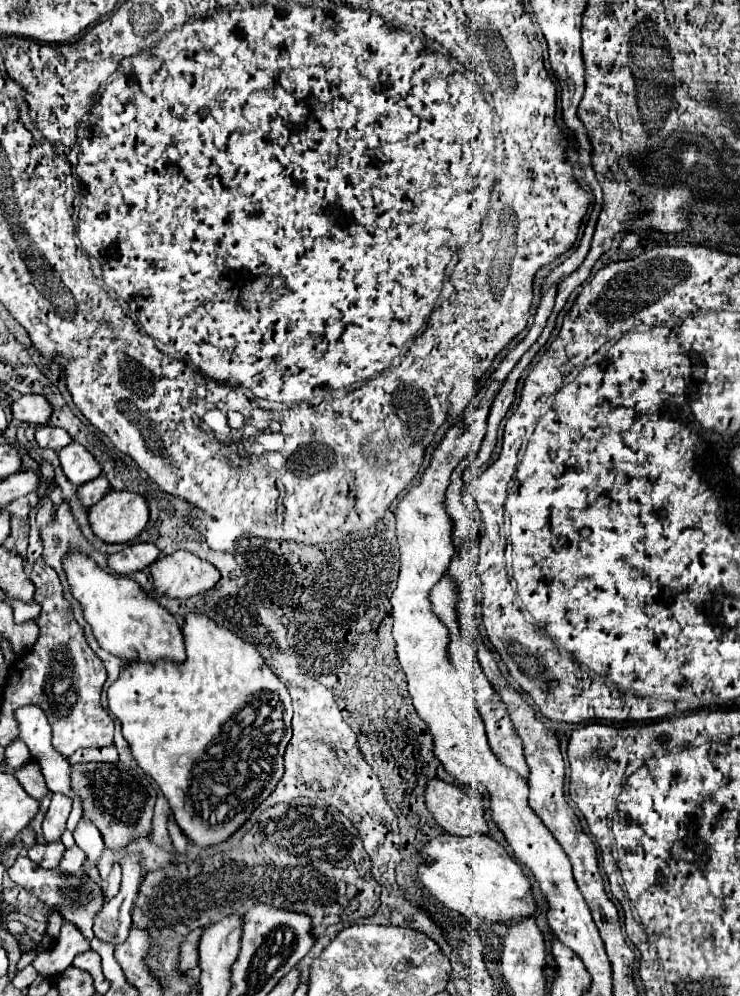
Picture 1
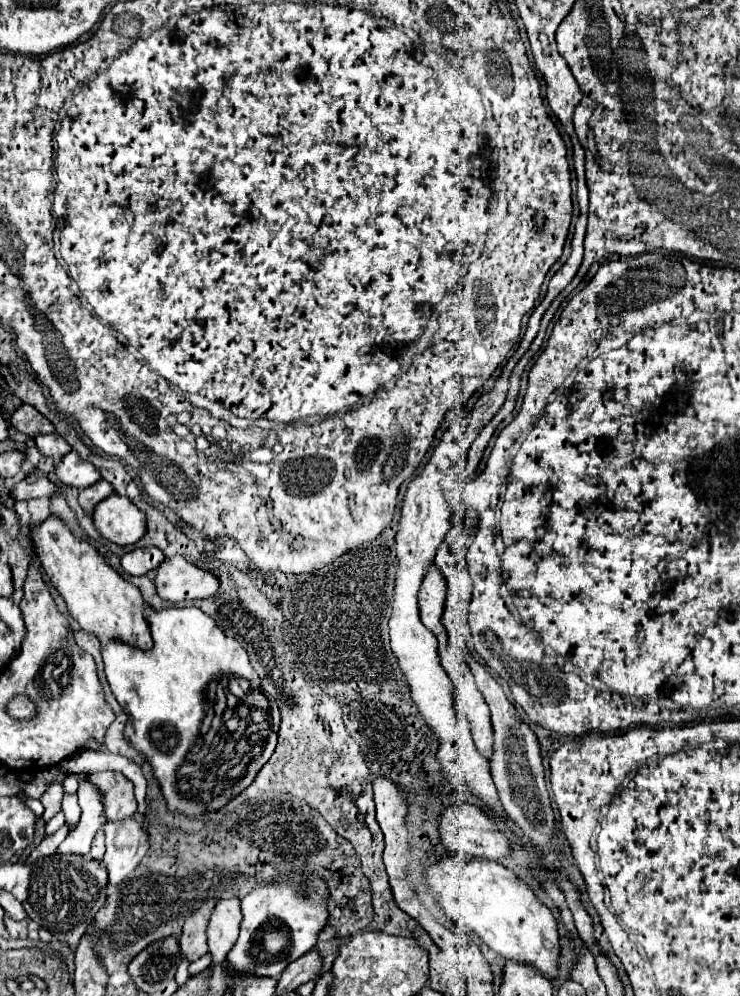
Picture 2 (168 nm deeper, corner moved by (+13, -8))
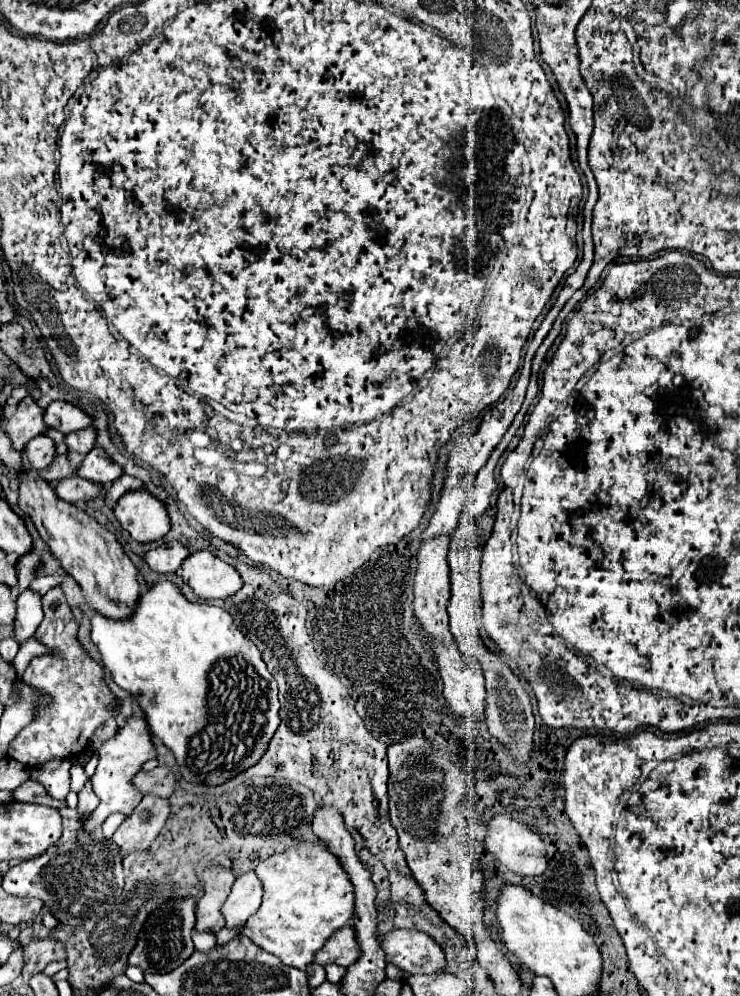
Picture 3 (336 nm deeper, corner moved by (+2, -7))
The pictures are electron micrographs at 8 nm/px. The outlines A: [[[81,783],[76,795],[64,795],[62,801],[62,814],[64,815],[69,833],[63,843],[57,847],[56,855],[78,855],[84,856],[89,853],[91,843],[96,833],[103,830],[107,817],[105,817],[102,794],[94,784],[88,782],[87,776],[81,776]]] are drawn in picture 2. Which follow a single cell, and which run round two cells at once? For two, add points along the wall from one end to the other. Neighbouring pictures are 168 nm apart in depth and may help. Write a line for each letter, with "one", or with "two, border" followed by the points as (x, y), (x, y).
A: two, border (76, 794), (81, 812), (76, 825), (69, 831)

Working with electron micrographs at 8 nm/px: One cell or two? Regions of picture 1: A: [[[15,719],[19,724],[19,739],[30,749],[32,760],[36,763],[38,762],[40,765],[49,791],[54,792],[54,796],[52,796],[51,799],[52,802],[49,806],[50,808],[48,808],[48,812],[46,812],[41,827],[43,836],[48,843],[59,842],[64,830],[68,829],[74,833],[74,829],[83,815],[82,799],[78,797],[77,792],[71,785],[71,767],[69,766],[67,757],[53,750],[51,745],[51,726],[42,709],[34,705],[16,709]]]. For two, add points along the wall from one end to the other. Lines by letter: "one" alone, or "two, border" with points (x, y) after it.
A: two, border (54, 792), (58, 791), (66, 794), (71, 800), (70, 811), (66, 820), (67, 828)

